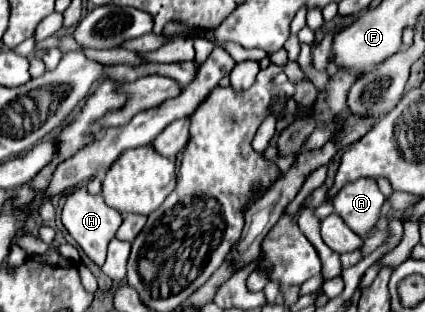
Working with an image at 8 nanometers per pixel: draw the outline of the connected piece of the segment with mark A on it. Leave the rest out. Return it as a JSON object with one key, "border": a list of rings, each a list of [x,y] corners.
{"border":[[[360,178],[346,184],[338,196],[330,202],[336,208],[336,214],[362,238],[366,238],[382,218],[384,194],[378,190],[376,182],[370,178]]]}

